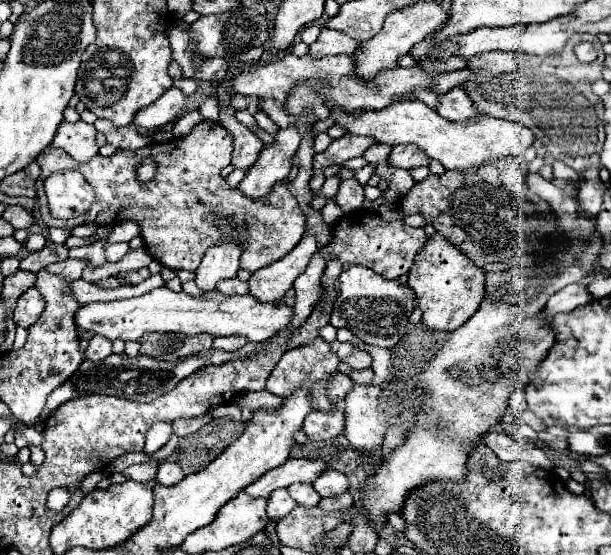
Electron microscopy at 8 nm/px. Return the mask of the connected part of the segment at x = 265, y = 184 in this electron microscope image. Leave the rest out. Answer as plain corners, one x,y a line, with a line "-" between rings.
289,126
275,134
277,142
273,146
265,146
253,164
247,170
245,178
239,182
239,192
253,200
265,200
277,182
285,182
291,170
291,158
299,146
297,128

